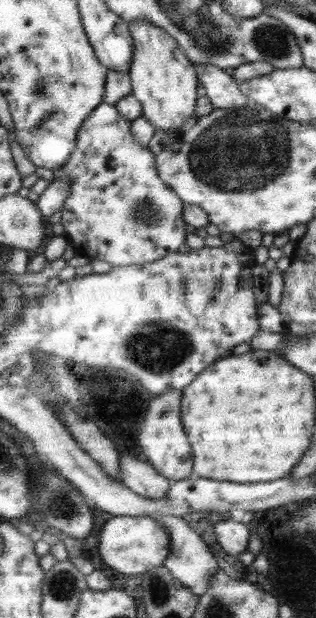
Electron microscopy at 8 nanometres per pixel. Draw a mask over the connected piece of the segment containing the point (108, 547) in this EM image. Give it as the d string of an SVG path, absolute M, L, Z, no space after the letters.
M118 515L111 517L100 529L98 550L106 565L132 576L163 566L170 554L170 544L172 541L168 529L162 523L154 521L154 517Z

